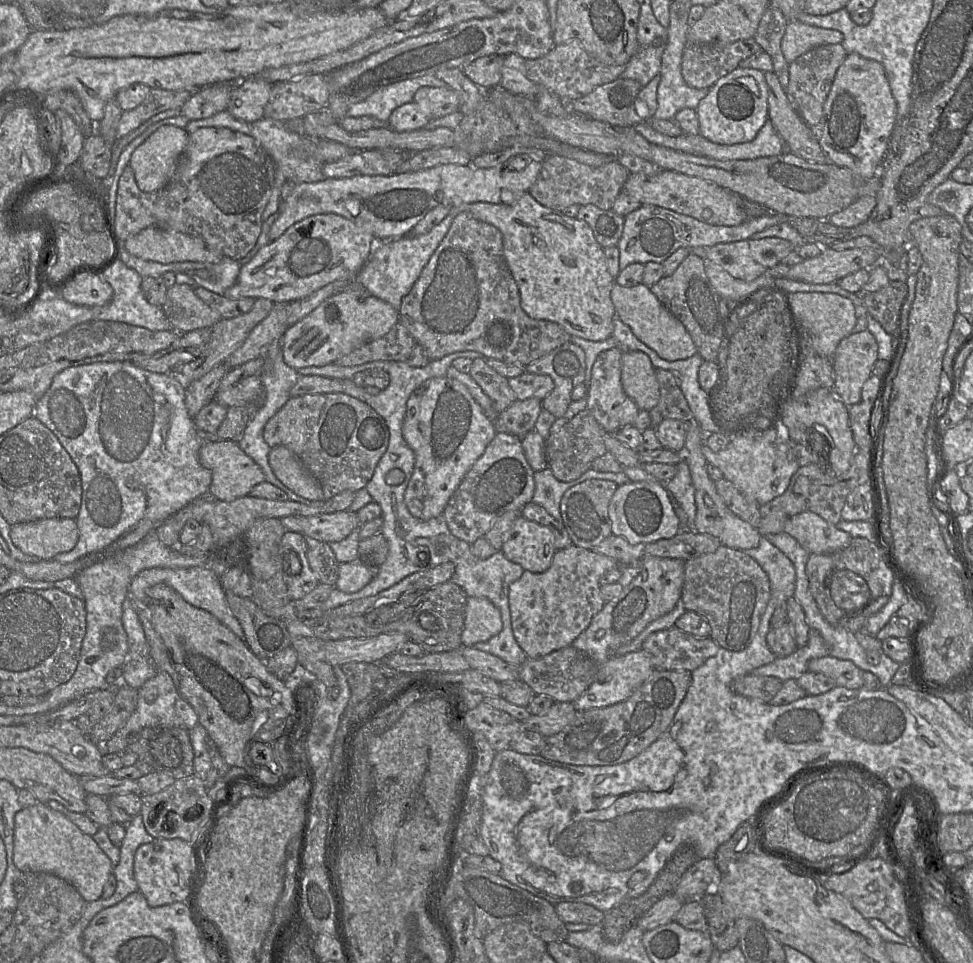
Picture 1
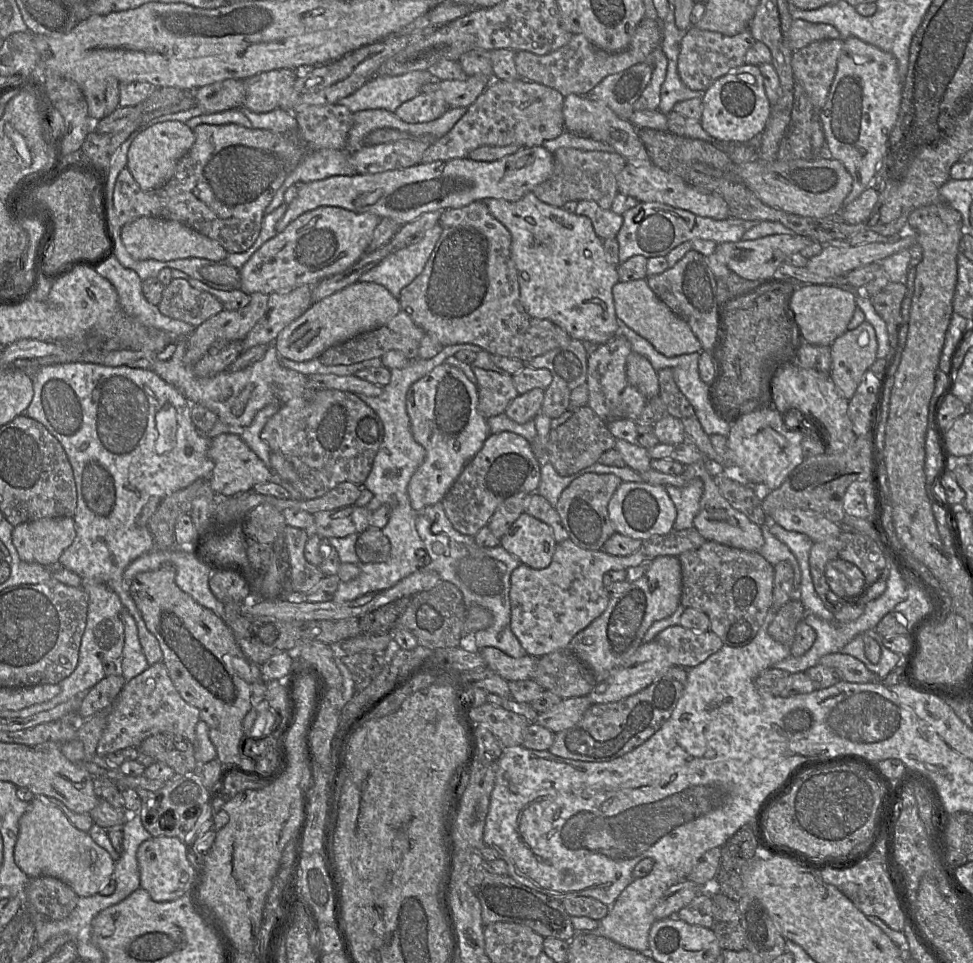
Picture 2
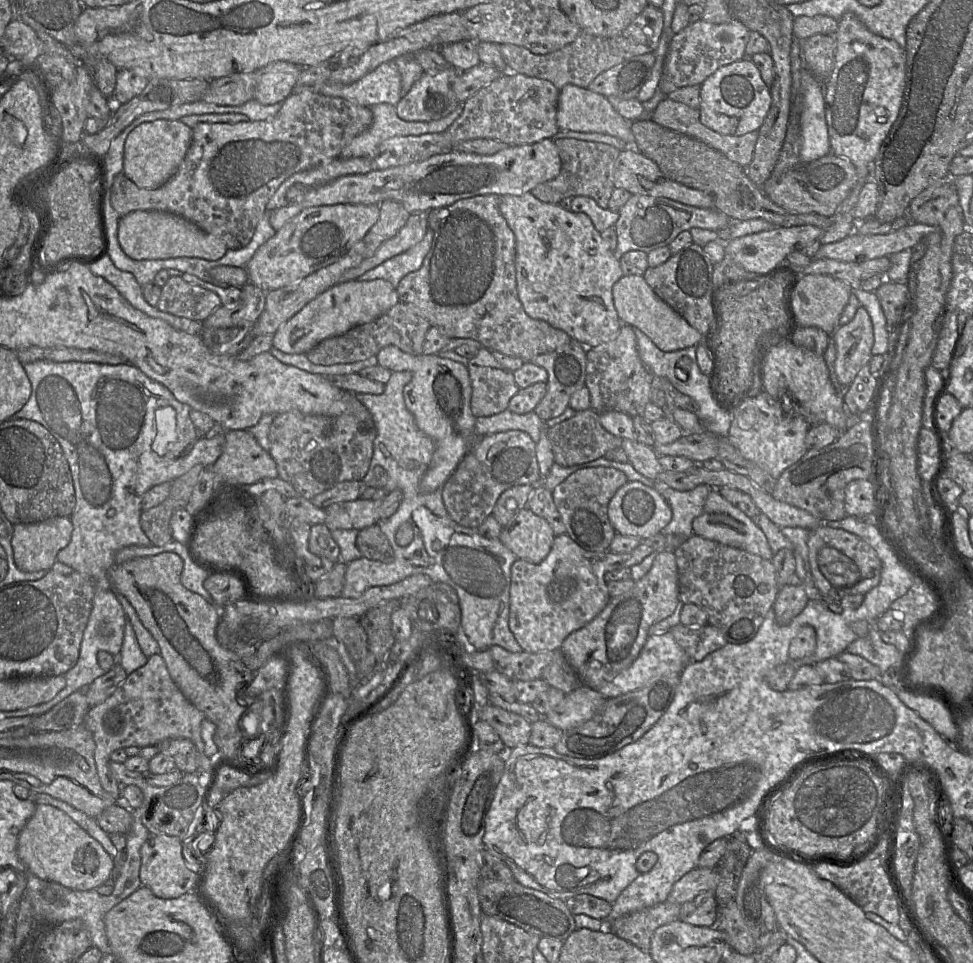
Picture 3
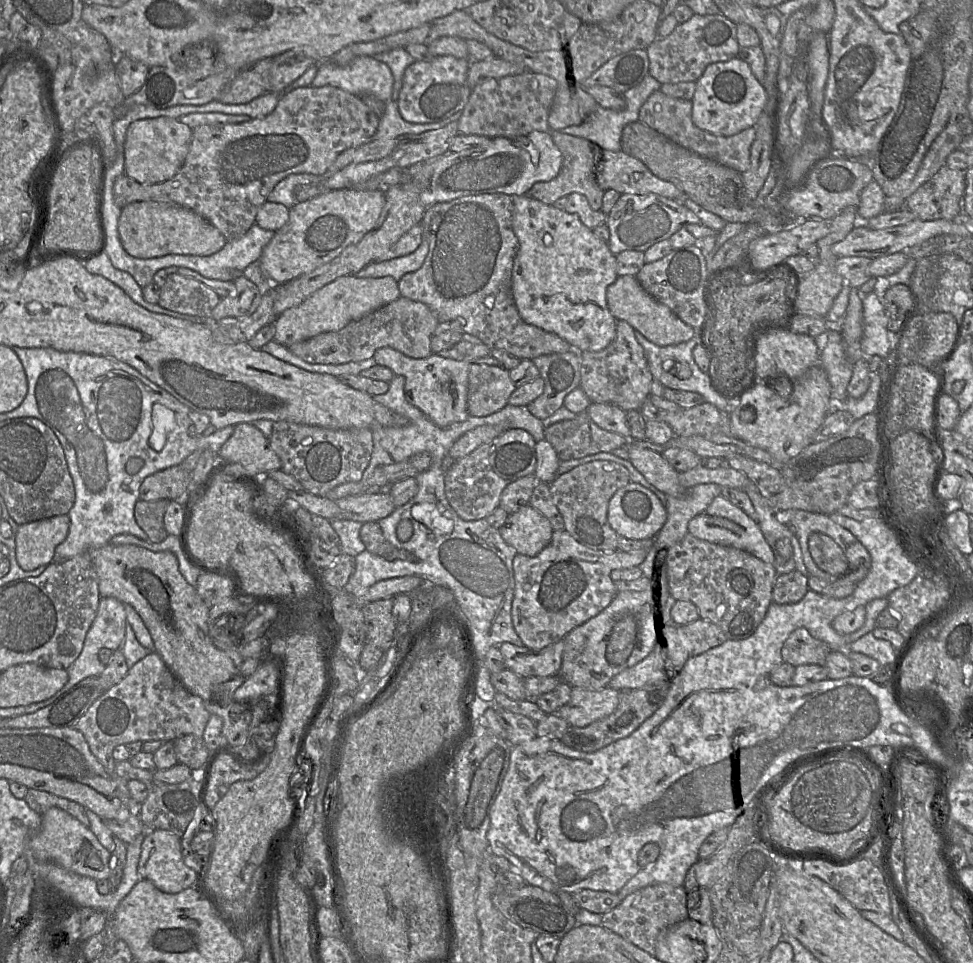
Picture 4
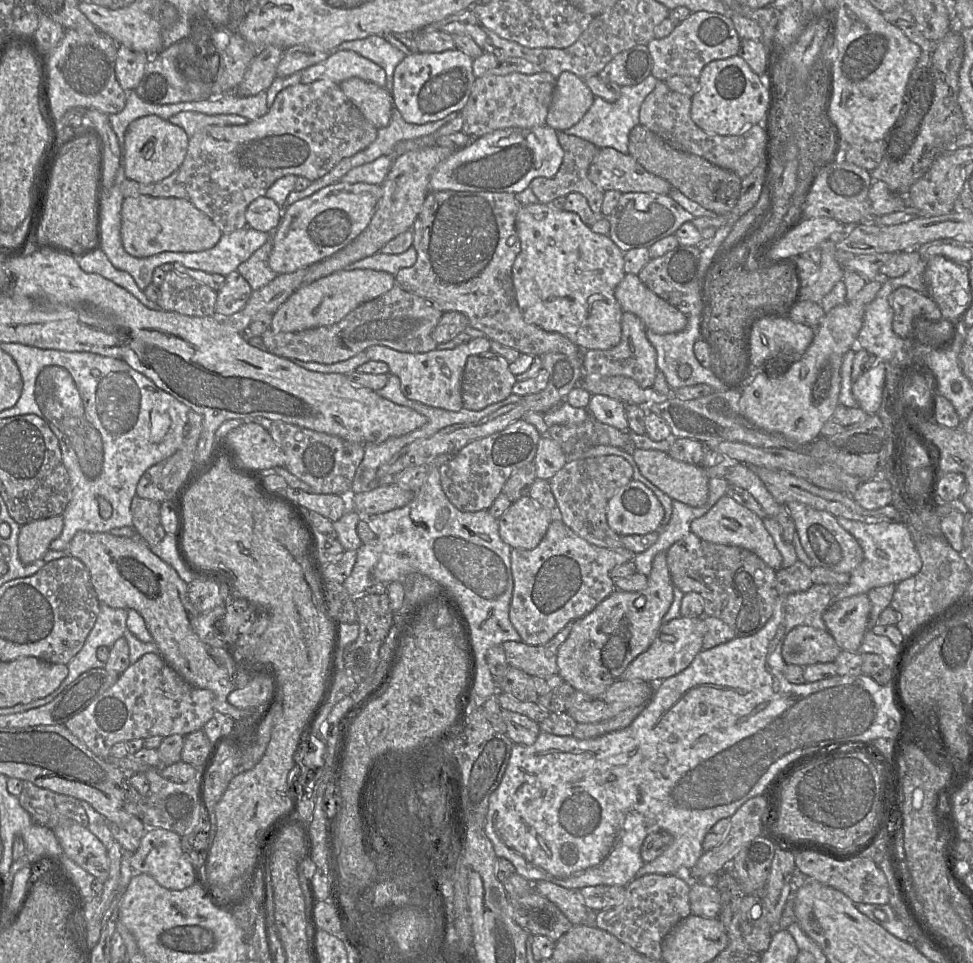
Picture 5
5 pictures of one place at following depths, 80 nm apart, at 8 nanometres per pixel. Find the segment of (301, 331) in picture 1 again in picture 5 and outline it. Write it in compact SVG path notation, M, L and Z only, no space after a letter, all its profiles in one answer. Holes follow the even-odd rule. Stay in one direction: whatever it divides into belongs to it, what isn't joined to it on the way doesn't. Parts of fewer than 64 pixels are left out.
M339 270L311 284L300 286L272 315L271 329L274 333L300 332L334 325L359 305L385 294L394 285L395 276L387 272Z

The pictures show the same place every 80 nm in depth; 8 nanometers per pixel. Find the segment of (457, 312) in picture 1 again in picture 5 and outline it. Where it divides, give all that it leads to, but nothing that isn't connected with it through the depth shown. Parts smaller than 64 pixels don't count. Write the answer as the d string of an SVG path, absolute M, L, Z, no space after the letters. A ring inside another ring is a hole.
M429 192L411 227L412 246L417 252L416 262L398 271L395 284L409 293L430 300L443 313L456 311L465 314L469 326L482 331L491 341L513 348L521 354L541 356L546 353L562 353L580 357L584 352L581 348L560 333L547 332L528 324L518 307L512 268L521 251L521 241L516 230L516 216L521 206L516 194L508 192Z

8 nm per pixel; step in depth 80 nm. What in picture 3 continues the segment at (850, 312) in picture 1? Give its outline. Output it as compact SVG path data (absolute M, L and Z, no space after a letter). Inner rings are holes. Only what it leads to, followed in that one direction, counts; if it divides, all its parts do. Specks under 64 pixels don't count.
M829 275L801 276L792 297L792 307L799 326L817 327L832 335L839 327L840 317L848 304L852 288L848 283Z

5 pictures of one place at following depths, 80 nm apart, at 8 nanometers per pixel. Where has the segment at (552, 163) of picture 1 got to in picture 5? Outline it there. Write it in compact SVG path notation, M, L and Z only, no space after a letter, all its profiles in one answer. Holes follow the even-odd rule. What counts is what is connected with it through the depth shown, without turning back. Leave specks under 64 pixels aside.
M557 131L557 138L563 149L562 164L552 178L537 177L532 180L530 187L539 203L550 204L560 196L567 196L572 192L582 194L588 201L589 207L595 214L602 213L604 192L599 189L588 177L588 170L599 148L594 144L574 135L568 135L565 131Z

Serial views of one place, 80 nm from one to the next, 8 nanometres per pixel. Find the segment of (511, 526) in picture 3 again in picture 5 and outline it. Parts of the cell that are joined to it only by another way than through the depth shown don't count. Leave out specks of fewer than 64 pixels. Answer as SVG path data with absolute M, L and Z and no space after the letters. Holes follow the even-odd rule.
M529 495L511 503L498 519L501 539L511 548L534 549L551 523L549 512Z

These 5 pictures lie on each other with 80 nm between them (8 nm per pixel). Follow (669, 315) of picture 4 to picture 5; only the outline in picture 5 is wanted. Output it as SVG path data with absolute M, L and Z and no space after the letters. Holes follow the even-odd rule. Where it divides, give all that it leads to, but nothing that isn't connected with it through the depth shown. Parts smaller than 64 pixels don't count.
M626 274L615 288L614 295L623 312L636 315L647 331L672 334L682 331L687 325L687 317L649 290L637 275Z

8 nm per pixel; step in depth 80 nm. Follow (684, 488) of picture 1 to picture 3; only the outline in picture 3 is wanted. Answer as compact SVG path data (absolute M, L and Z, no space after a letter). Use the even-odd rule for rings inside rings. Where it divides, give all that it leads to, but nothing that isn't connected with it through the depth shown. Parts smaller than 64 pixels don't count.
M658 483L658 492L672 511L670 522L659 533L691 536L692 521L702 513L711 489L707 484L699 484L693 489L679 491L664 483Z

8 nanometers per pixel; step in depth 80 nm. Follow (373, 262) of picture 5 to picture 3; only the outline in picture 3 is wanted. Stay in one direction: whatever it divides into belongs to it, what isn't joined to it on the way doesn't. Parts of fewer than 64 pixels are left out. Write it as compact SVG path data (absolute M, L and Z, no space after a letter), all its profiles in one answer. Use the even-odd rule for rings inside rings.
M428 229L421 242L367 271L358 280L370 281L384 279L397 289L403 277L421 267L425 256L431 248L433 236L433 231Z

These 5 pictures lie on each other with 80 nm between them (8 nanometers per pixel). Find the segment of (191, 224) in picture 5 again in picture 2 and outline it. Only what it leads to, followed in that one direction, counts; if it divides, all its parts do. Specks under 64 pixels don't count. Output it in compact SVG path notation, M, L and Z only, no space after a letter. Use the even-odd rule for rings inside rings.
M140 217L121 229L121 241L126 251L135 260L171 261L186 258L201 258L220 261L229 254L217 241L177 221Z

